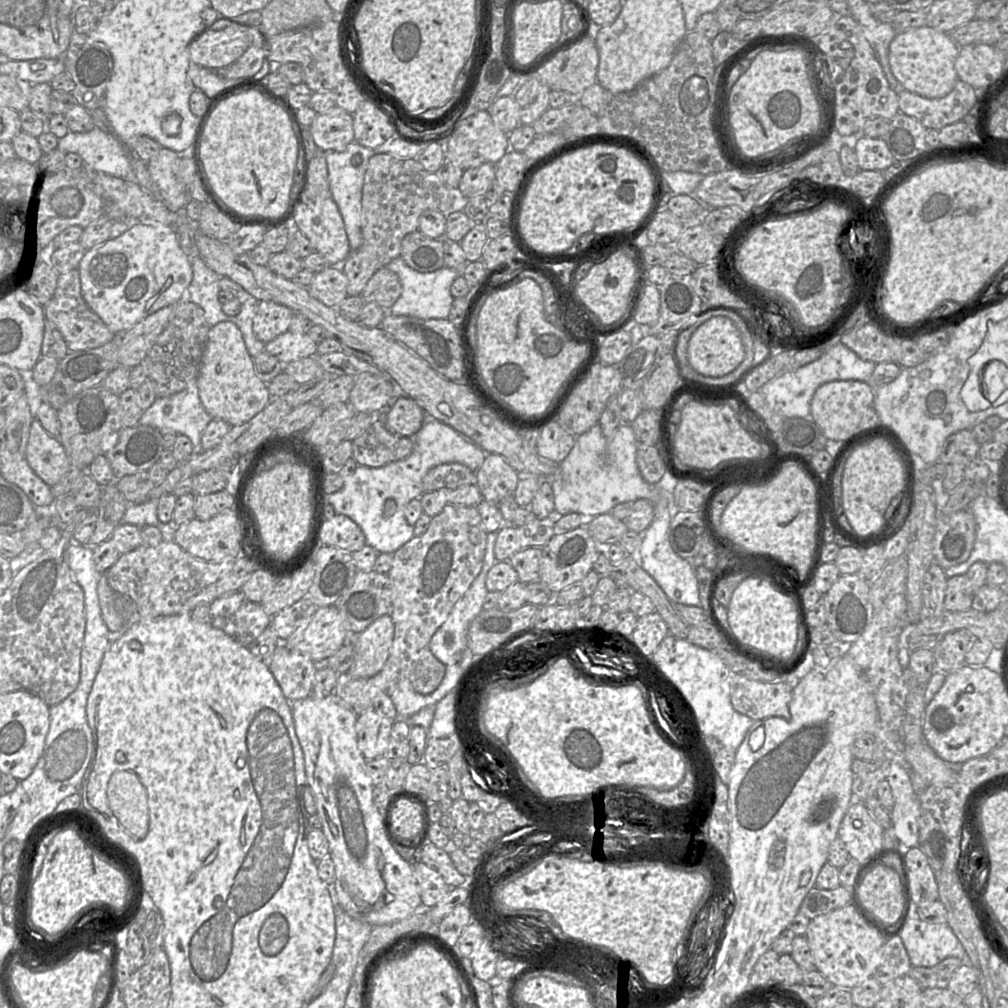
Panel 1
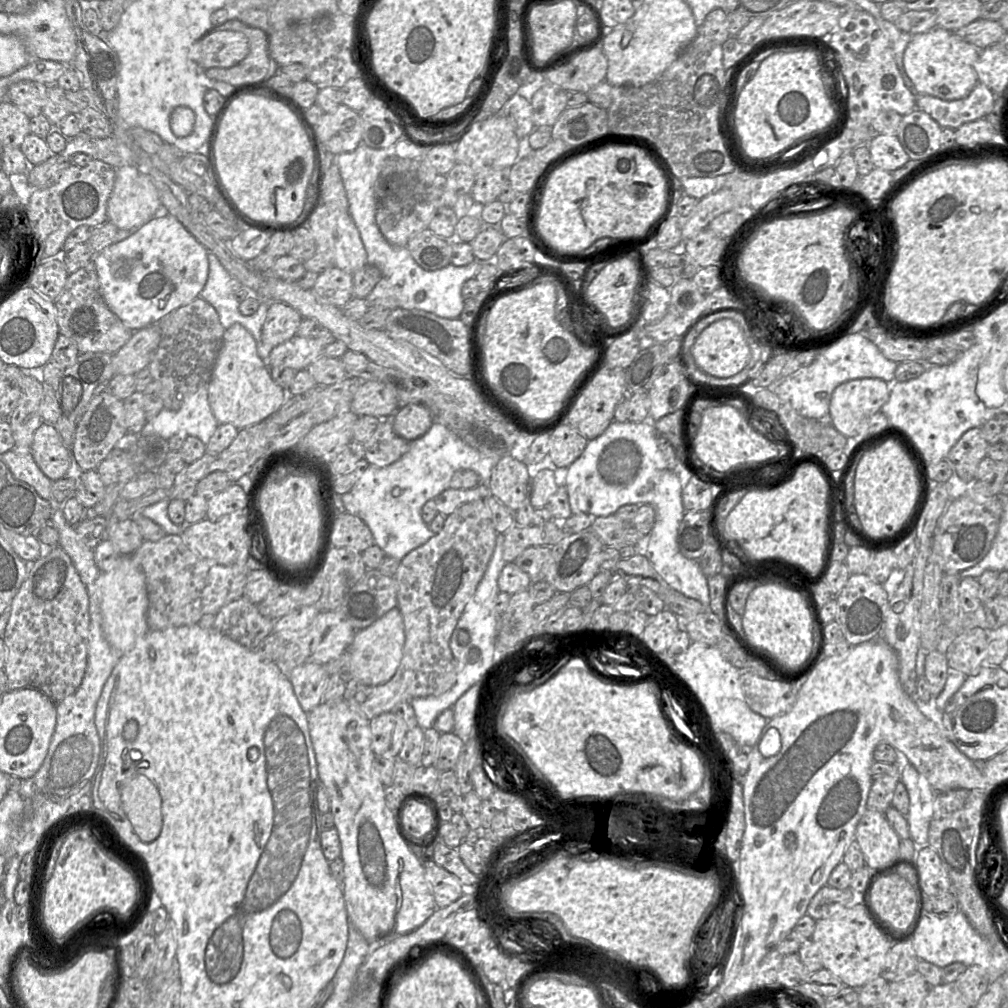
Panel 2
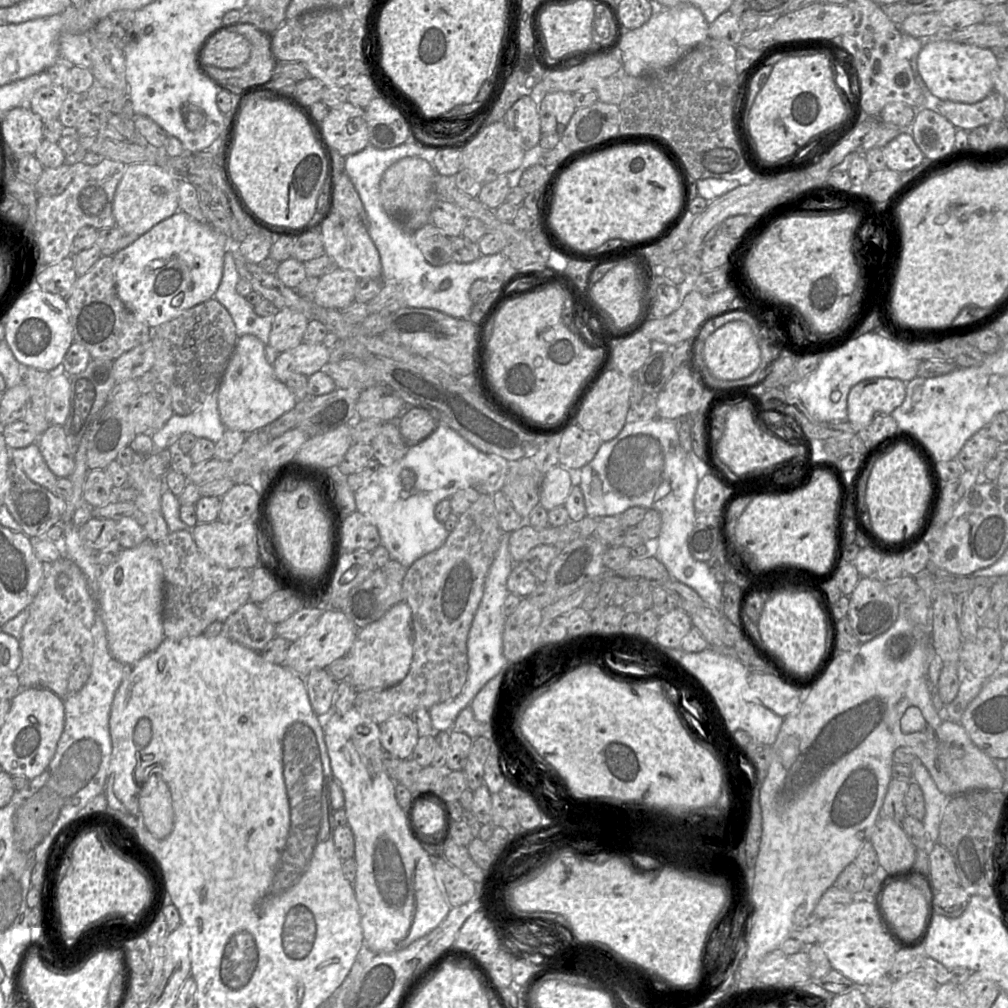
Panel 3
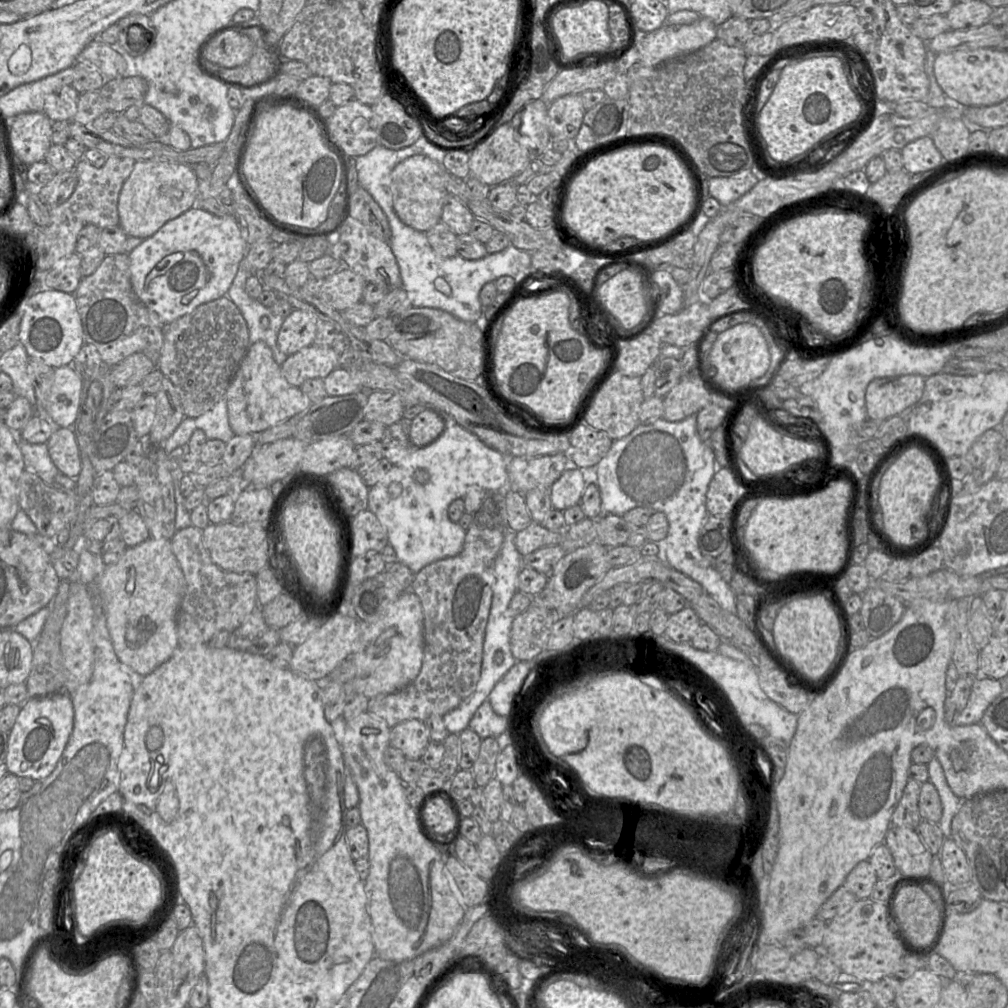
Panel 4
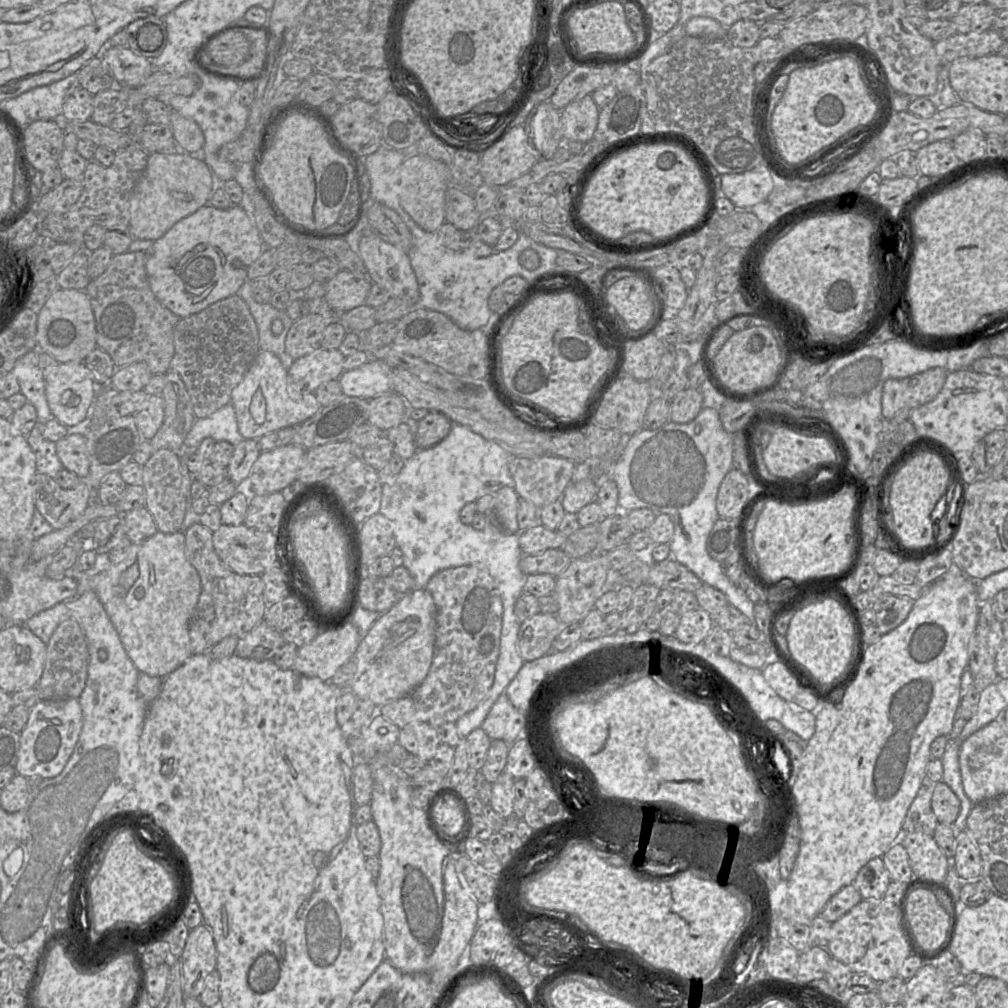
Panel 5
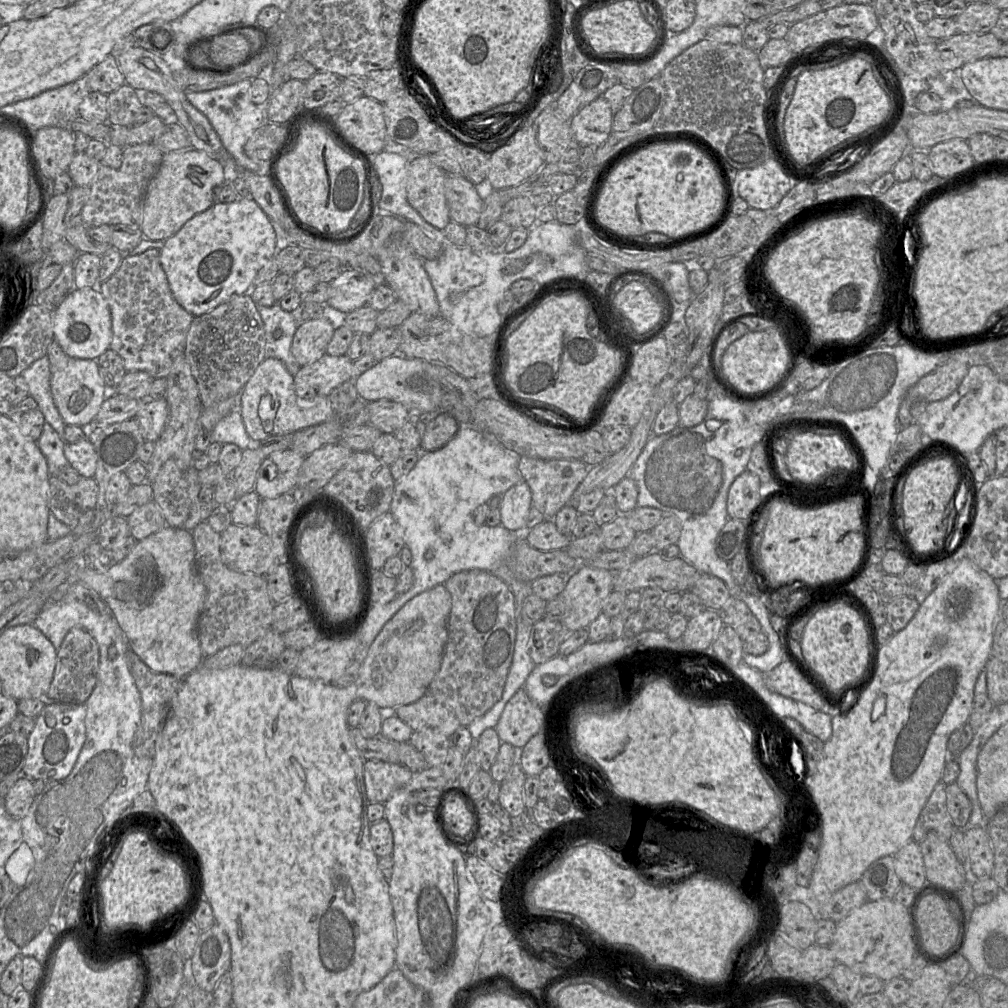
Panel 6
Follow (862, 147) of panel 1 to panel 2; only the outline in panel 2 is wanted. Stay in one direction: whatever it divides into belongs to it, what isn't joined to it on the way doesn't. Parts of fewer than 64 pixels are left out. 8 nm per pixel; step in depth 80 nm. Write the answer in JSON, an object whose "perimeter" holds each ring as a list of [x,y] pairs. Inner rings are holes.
{"perimeter":[[[878,134],[868,146],[877,168],[891,172],[910,160],[897,135]]]}

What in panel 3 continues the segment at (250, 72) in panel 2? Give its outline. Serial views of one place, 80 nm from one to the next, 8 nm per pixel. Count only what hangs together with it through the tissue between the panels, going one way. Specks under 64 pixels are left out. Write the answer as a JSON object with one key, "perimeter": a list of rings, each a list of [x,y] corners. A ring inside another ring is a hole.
{"perimeter":[[[238,25],[237,33],[251,44],[251,54],[247,62],[234,69],[207,66],[207,72],[214,79],[235,87],[251,86],[269,80],[275,69],[275,61],[266,38],[252,26]]]}

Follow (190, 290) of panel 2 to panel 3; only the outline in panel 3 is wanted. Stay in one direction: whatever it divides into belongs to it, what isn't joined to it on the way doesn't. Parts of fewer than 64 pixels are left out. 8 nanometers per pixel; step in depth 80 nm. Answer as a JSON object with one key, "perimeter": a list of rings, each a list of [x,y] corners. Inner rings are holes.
{"perimeter":[[[182,211],[162,220],[114,255],[117,295],[135,318],[154,327],[170,321],[186,310],[214,297],[220,284],[224,257],[231,242],[207,222],[200,222]]]}

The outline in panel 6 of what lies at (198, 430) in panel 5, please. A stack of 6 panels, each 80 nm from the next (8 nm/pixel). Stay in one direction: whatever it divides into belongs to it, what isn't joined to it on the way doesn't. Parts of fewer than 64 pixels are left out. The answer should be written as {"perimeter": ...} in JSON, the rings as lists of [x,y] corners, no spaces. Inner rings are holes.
{"perimeter":[[[232,411],[223,417],[215,426],[212,441],[232,443],[242,450],[256,448],[256,443],[248,435],[239,411]]]}

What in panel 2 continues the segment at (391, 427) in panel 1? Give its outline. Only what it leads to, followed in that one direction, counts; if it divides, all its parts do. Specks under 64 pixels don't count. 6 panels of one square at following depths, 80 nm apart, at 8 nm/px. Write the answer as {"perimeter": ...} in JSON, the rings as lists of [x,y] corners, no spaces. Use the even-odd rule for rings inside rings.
{"perimeter":[[[421,403],[401,404],[389,419],[395,433],[410,442],[423,436],[434,423],[431,410]]]}

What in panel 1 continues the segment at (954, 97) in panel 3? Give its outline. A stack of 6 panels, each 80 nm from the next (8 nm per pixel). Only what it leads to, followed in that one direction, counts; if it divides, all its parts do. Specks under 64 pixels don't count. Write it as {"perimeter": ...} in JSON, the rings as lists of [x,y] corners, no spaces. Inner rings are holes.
{"perimeter":[[[931,26],[899,32],[889,46],[889,63],[893,75],[908,91],[927,98],[941,98],[952,91],[958,76],[955,60],[960,46],[948,33]]]}

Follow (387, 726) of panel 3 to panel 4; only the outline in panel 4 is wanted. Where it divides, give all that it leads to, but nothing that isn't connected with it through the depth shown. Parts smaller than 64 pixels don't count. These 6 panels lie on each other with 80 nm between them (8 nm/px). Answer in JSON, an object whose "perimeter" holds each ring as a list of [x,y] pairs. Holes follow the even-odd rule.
{"perimeter":[[[416,719],[401,722],[390,730],[389,746],[400,750],[408,760],[419,760],[430,742],[427,726]]]}

